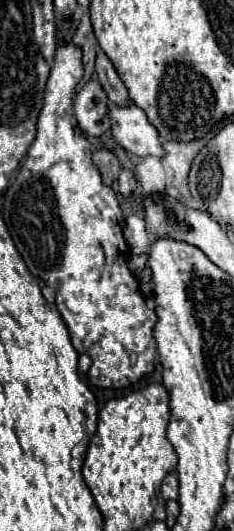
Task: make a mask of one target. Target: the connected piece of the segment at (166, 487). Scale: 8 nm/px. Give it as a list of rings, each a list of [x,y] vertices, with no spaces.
[[[175,472],[165,476],[165,480],[161,484],[161,494],[163,494],[165,500],[177,500],[177,496],[179,496],[179,480],[177,480]]]

